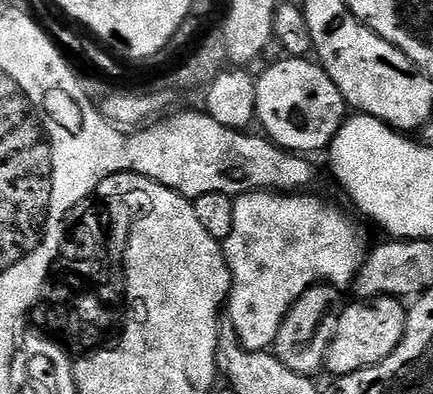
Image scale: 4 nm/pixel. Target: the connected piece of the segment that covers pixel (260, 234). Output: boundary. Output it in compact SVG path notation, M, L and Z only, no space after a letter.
M257 191L254 193L242 193L234 200L234 227L230 227L230 235L222 243L224 258L228 264L228 270L232 276L232 289L228 293L226 302L226 317L232 321L234 331L237 332L237 339L240 340L240 347L250 352L258 352L260 350L271 350L276 344L276 336L278 335L278 327L286 319L286 315L292 309L292 302L296 301L310 287L318 284L330 285L333 287L341 287L340 285L351 286L356 279L356 273L360 269L366 256L366 248L364 249L364 237L360 234L360 229L343 213L340 209L331 209L326 202L320 197L307 197L309 194L304 191L295 193L277 193L275 191Z

